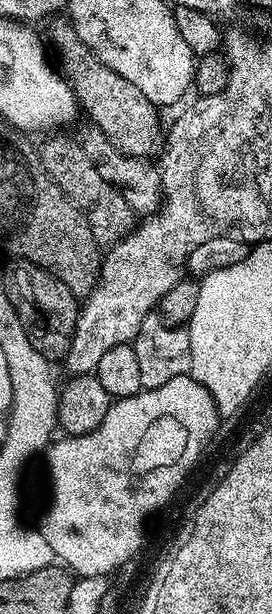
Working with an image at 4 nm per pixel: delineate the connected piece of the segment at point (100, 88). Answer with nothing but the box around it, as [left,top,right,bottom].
[47,18,162,158]

